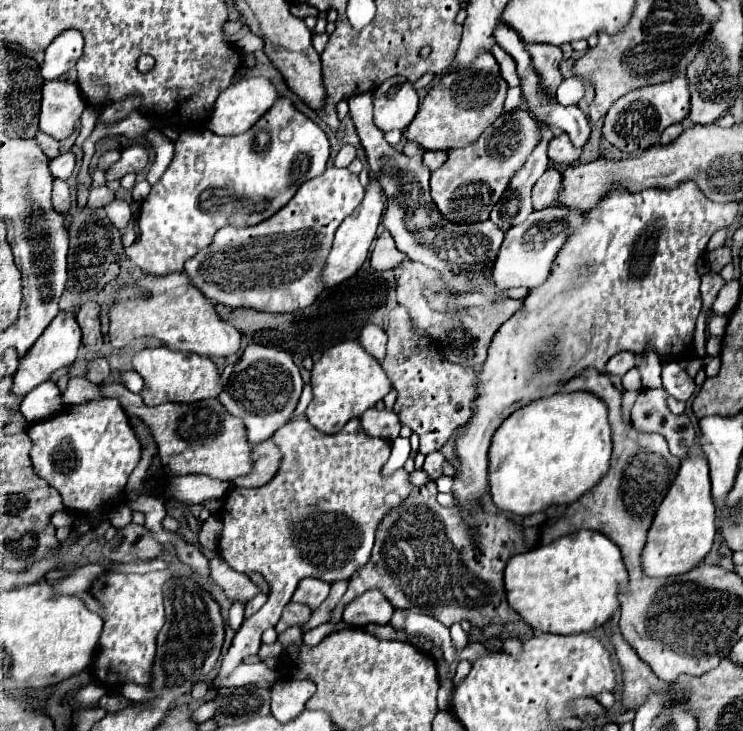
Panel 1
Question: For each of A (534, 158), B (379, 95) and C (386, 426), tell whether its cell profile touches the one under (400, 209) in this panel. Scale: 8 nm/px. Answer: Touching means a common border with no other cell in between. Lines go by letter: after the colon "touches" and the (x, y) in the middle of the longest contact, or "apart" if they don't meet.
A: touches (497, 225)
B: touches (373, 115)
C: apart

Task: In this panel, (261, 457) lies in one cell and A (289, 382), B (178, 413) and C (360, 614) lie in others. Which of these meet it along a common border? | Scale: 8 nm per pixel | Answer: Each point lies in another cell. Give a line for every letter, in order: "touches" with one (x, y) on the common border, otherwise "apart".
A: touches (262, 441)
B: touches (250, 470)
C: apart

